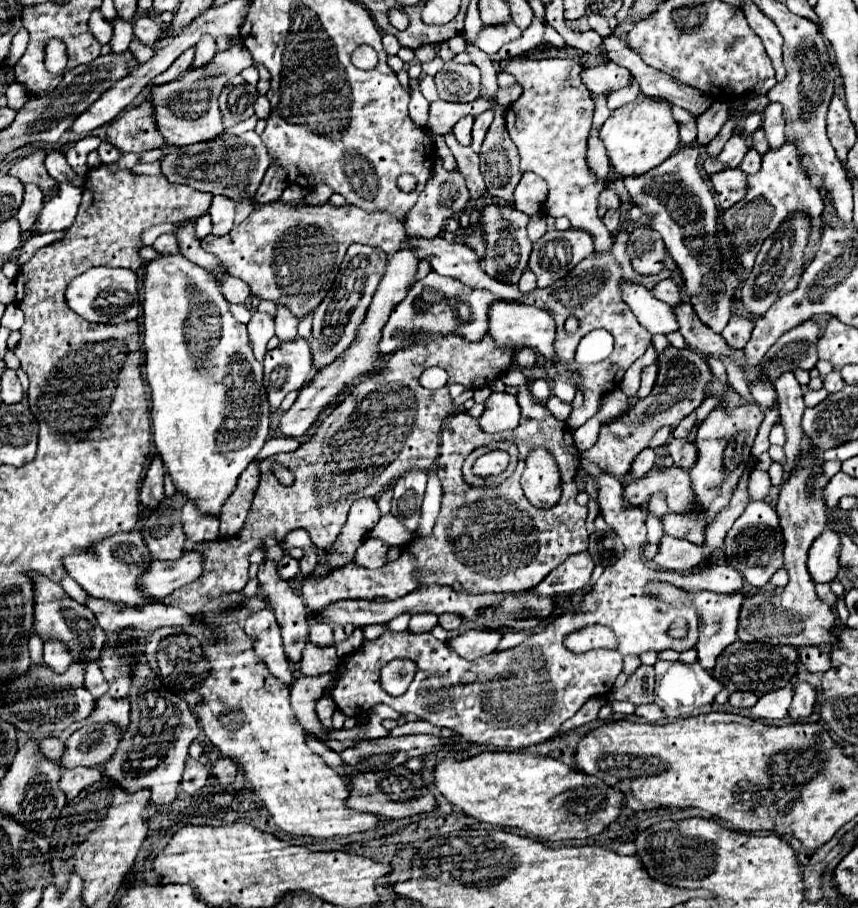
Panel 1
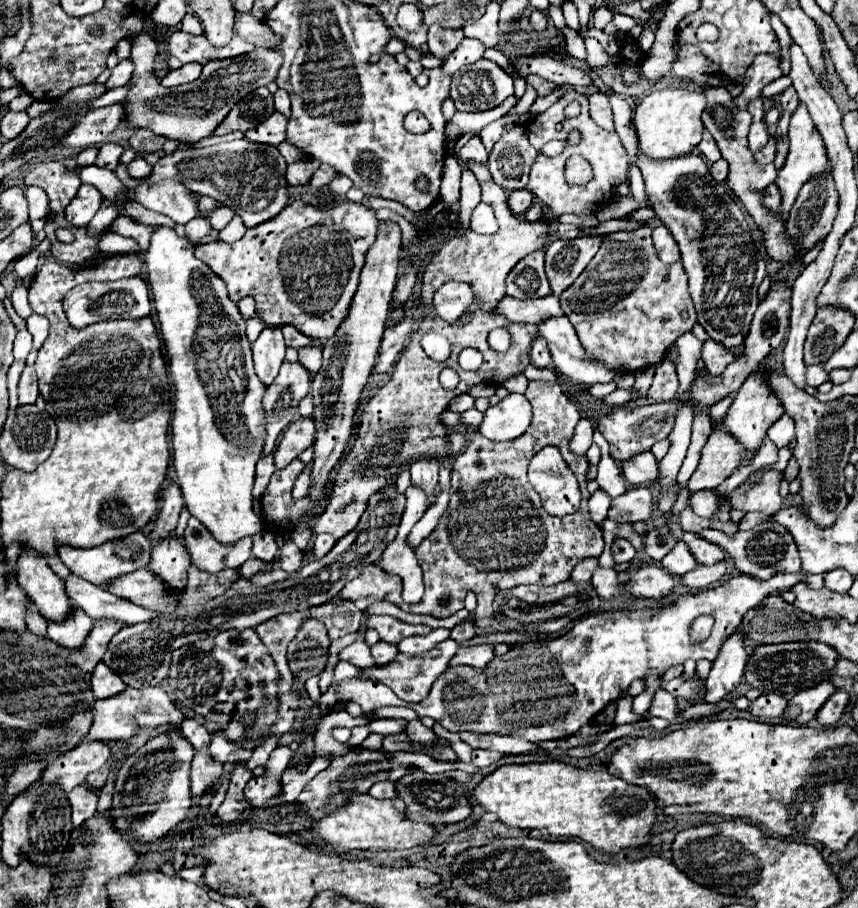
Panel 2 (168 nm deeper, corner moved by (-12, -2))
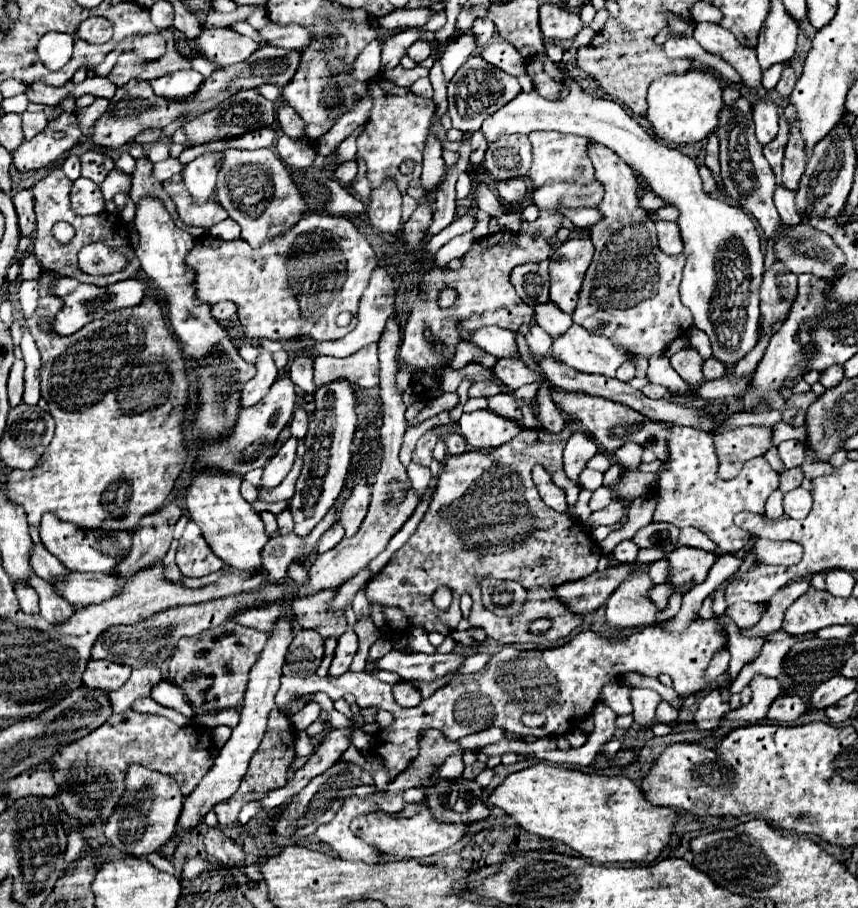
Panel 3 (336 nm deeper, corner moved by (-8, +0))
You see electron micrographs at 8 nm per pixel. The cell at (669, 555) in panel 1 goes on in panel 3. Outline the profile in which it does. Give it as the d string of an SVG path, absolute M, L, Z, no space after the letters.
M658 559L650 565L650 575L654 583L666 583L670 575L670 561L668 559Z

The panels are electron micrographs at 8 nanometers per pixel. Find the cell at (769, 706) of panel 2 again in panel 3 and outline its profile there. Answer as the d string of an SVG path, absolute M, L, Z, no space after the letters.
M780 695L772 701L768 713L766 713L766 719L762 719L762 723L774 723L774 725L780 725L780 723L790 723L794 719L798 719L802 713L806 713L808 705L796 697L796 695Z

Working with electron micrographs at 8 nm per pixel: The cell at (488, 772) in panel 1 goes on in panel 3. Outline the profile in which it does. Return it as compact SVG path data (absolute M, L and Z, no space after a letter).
M536 763L522 771L510 773L490 795L488 803L500 807L506 815L510 815L522 829L546 837L560 839L568 843L582 857L592 863L650 863L660 851L668 845L672 835L672 825L676 823L676 811L668 807L656 807L648 803L636 783L632 783L624 775L598 775L598 773L582 773L564 767L552 767L546 763Z

